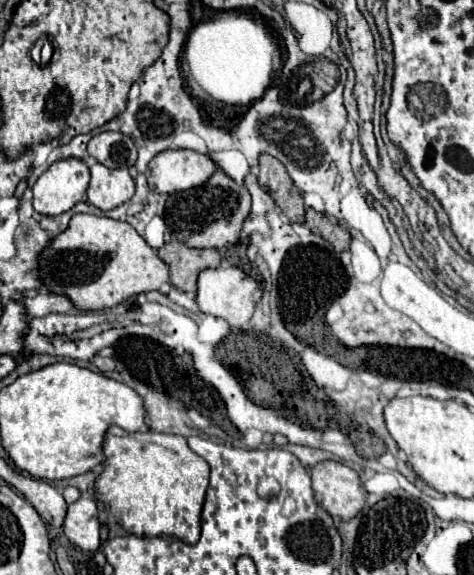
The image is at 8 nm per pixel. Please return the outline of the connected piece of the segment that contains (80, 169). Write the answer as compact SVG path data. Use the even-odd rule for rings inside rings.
M80 158L54 162L32 186L34 208L44 216L56 216L76 206L88 190L90 170Z

